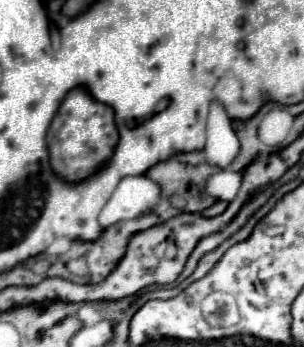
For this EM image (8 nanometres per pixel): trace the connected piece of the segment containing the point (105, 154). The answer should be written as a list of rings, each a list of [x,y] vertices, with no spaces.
[[[72,89],[60,105],[48,131],[50,165],[54,167],[54,171],[70,181],[84,179],[110,159],[116,143],[118,131],[114,125],[114,111],[108,105],[94,101],[86,93],[86,89]]]

